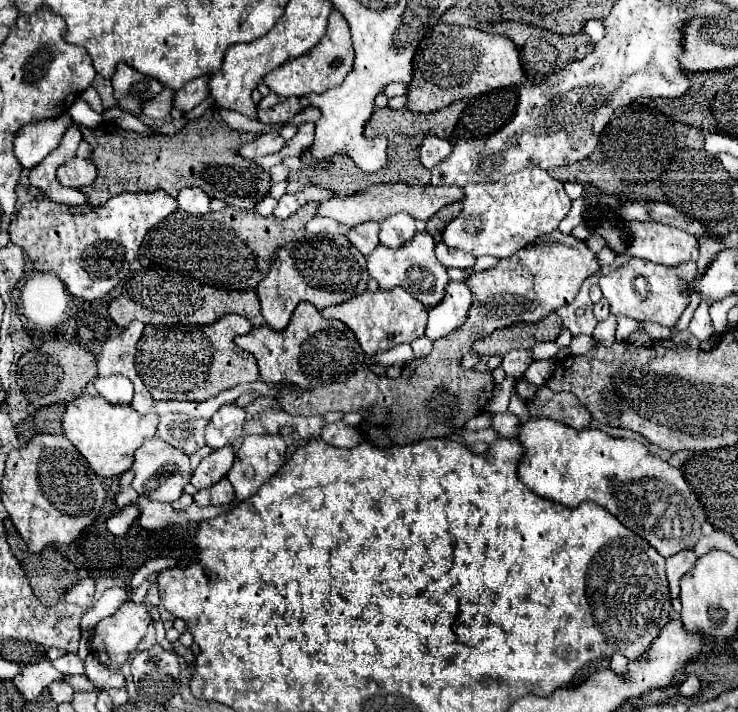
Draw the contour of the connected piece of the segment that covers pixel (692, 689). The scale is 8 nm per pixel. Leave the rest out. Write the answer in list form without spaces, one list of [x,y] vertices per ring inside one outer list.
[[[688,676],[688,678],[680,684],[680,694],[682,694],[682,696],[694,696],[694,694],[698,692],[698,688],[700,688],[698,678],[696,678],[696,676]]]

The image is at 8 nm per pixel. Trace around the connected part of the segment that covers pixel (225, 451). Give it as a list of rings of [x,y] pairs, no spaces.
[[[224,446],[220,450],[214,450],[194,470],[192,486],[196,490],[214,486],[218,480],[222,480],[228,474],[228,470],[232,468],[232,462],[234,462],[234,450],[232,450],[232,446]]]

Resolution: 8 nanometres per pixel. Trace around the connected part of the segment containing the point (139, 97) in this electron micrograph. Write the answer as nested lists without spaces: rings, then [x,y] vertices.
[[[126,64],[116,66],[112,86],[116,106],[134,116],[142,116],[142,104],[146,104],[146,100],[152,100],[158,92],[164,90],[164,86],[156,78],[144,76]]]

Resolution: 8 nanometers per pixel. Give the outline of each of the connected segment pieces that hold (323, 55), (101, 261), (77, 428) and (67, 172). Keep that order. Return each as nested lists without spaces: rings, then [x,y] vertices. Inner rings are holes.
[[[334,10],[328,20],[328,32],[326,36],[306,54],[306,58],[294,58],[284,62],[280,68],[272,70],[270,74],[264,76],[264,84],[282,98],[288,96],[306,96],[306,94],[322,94],[330,88],[336,88],[342,84],[342,80],[350,74],[354,68],[354,48],[352,48],[352,38],[350,38],[350,28],[346,24],[346,18]]]
[[[162,192],[120,194],[102,206],[68,208],[50,200],[32,200],[24,204],[10,224],[10,242],[20,246],[40,272],[54,272],[66,282],[70,294],[84,300],[98,300],[100,286],[118,286],[130,270],[130,260],[142,250],[146,232],[158,228],[178,212],[176,198]]]
[[[86,394],[68,402],[62,418],[62,430],[66,438],[72,440],[78,452],[90,464],[90,468],[104,478],[120,476],[122,472],[130,470],[134,452],[142,446],[146,438],[152,438],[156,434],[156,426],[158,426],[156,414],[140,416],[132,406],[112,406],[102,396],[86,396]]]
[[[75,157],[62,164],[56,172],[56,178],[62,186],[70,186],[70,188],[84,188],[88,184],[92,184],[98,176],[96,166],[92,164],[92,160],[86,158]]]

